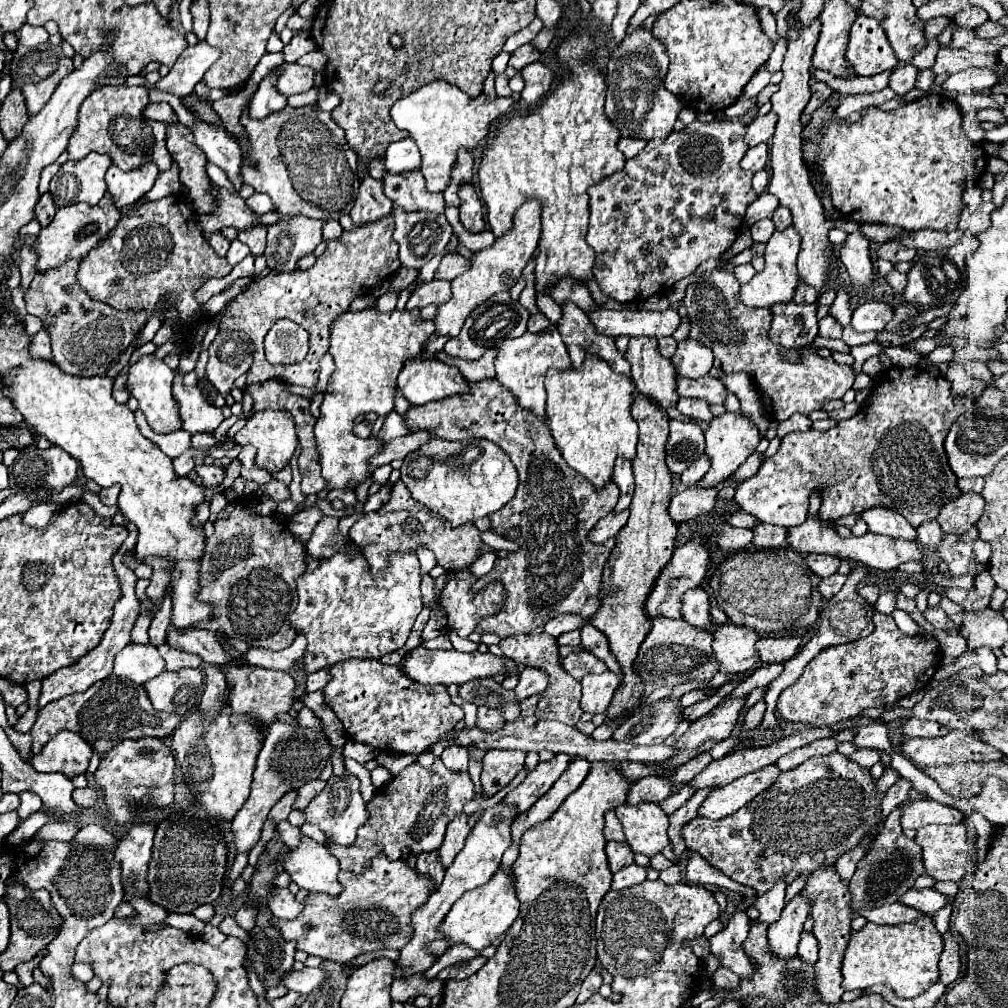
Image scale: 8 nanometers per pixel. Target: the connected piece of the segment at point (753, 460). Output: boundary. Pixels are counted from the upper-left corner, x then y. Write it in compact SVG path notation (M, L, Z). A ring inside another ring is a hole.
M753 452L741 466L739 466L739 470L731 476L731 482L733 480L737 480L737 482L741 482L745 476L753 476L757 470L759 470L759 466L761 466L761 462L765 460L765 456L763 454L759 454L759 452Z

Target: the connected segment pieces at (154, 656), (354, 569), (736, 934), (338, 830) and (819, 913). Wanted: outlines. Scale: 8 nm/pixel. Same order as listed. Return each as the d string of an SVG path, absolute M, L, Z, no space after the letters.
M129 644L117 654L113 670L117 676L145 684L165 670L165 660L151 644Z
M333 554L315 572L303 574L297 580L297 610L289 622L309 640L303 656L305 670L315 672L349 658L381 658L401 650L423 608L419 584L419 560L415 554L393 554L389 566L377 574L369 572L363 556L349 560L345 554Z
M751 898L741 902L741 906L735 910L733 918L729 920L729 924L723 932L709 938L711 950L721 950L717 954L719 966L729 968L731 972L735 972L741 978L749 978L749 974L753 974L753 970L755 970L753 960L747 958L745 950L741 948L745 938L749 936L749 928L751 928L751 920L745 914L747 906L751 906Z
M345 772L343 776L331 776L325 790L317 798L313 798L313 802L309 802L309 806L303 810L303 816L305 822L317 824L329 836L331 842L341 846L351 846L357 838L357 830L369 818L365 810L365 802L359 794L359 780L349 772Z
M821 866L815 870L805 888L801 890L801 896L805 896L811 904L811 918L813 918L813 934L819 940L819 960L815 964L815 990L821 1002L825 1004L837 1004L843 994L843 976L841 976L841 962L843 962L843 952L849 944L851 936L851 910L849 910L849 900L851 894L847 890L847 884L841 882L833 866Z

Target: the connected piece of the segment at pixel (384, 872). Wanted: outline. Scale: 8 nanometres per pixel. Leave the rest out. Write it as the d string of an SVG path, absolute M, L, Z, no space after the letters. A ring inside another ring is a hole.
M379 854L361 874L341 872L339 882L343 892L337 898L327 894L309 894L305 910L295 920L273 918L285 940L295 940L297 950L333 962L351 962L359 954L377 952L383 948L401 950L413 936L411 914L425 904L431 894L429 878L419 876L403 860L391 862Z

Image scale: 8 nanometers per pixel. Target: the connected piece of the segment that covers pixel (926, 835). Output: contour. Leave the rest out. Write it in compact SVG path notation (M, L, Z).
M963 822L949 826L925 826L913 840L923 850L927 876L935 880L963 880L973 852L973 842Z

